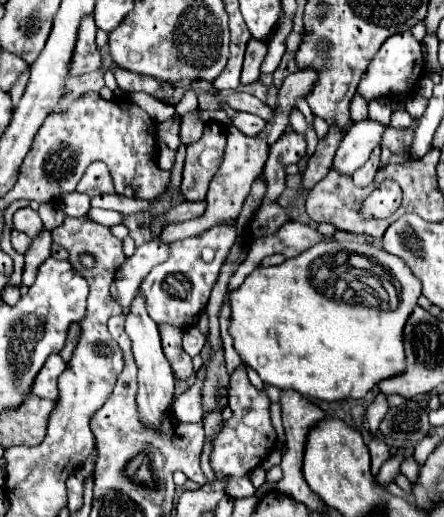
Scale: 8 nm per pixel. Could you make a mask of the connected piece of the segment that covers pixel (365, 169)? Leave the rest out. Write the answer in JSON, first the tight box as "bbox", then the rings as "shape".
{"bbox":[352,147,380,187],"shape":[[[376,147],[376,149],[372,151],[370,159],[368,159],[358,171],[354,171],[352,179],[354,179],[354,183],[356,183],[358,187],[366,187],[366,185],[372,183],[376,171],[378,171],[378,161],[380,161],[380,147]]]}

